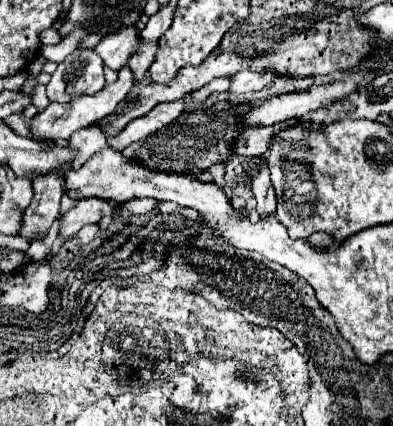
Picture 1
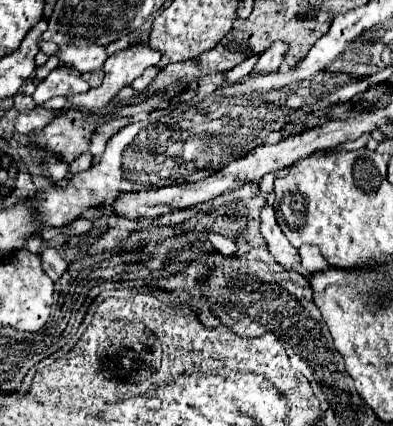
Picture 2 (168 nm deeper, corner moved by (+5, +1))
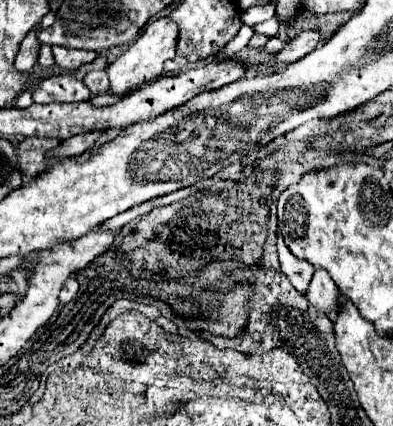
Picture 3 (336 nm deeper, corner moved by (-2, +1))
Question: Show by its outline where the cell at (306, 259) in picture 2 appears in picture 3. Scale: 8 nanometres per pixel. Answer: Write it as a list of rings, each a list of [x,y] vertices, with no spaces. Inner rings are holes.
[[[316,270],[312,276],[312,282],[308,286],[308,300],[312,306],[316,306],[320,312],[326,314],[334,314],[338,308],[338,298],[340,298],[340,290],[338,286],[332,282],[330,274],[326,270]]]

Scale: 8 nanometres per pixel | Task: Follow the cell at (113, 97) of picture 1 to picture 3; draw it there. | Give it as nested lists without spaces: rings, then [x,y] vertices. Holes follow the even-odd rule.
[[[162,16],[162,18],[152,20],[144,28],[140,38],[134,44],[130,44],[128,50],[124,54],[120,54],[116,58],[116,62],[106,66],[106,74],[110,78],[110,94],[122,96],[128,90],[138,88],[140,84],[156,80],[164,70],[164,62],[176,54],[176,38],[178,38],[178,28],[170,22],[170,18]]]

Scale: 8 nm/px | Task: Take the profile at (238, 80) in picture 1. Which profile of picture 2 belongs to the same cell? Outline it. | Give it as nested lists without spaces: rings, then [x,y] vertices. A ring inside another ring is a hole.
[[[273,42],[259,58],[257,62],[257,72],[275,72],[281,62],[283,62],[283,56],[287,54],[289,50],[289,44],[285,42]]]

